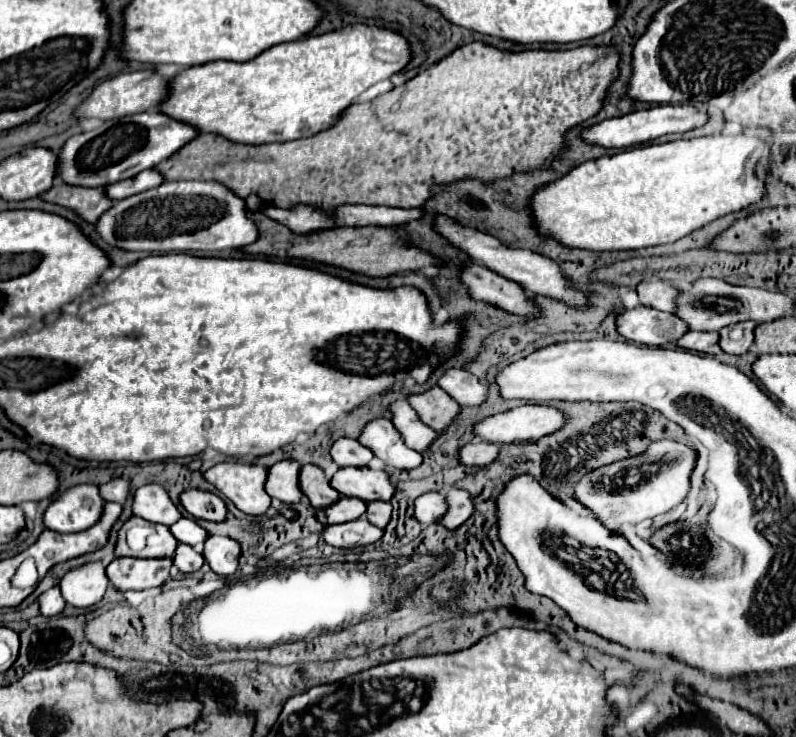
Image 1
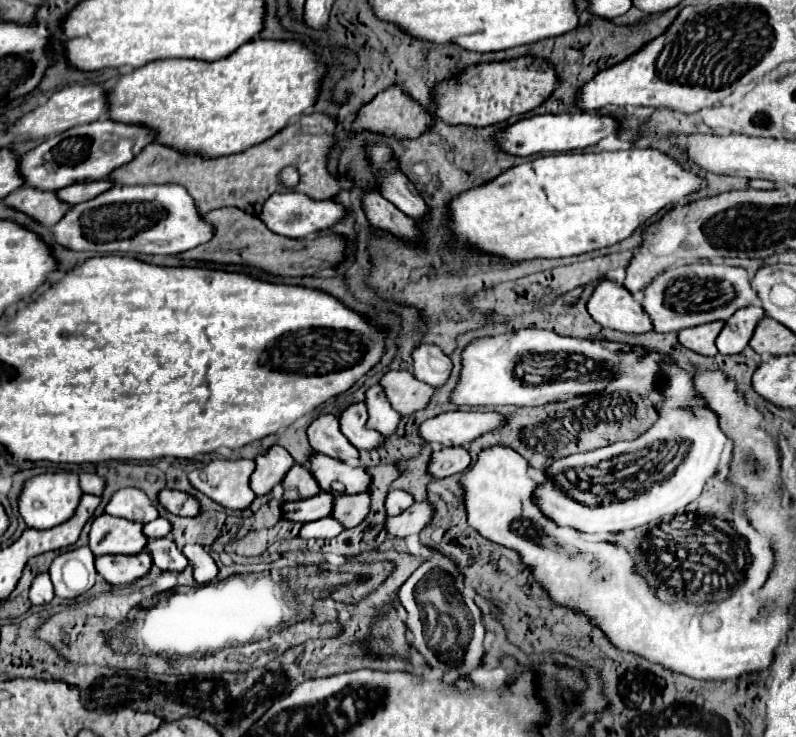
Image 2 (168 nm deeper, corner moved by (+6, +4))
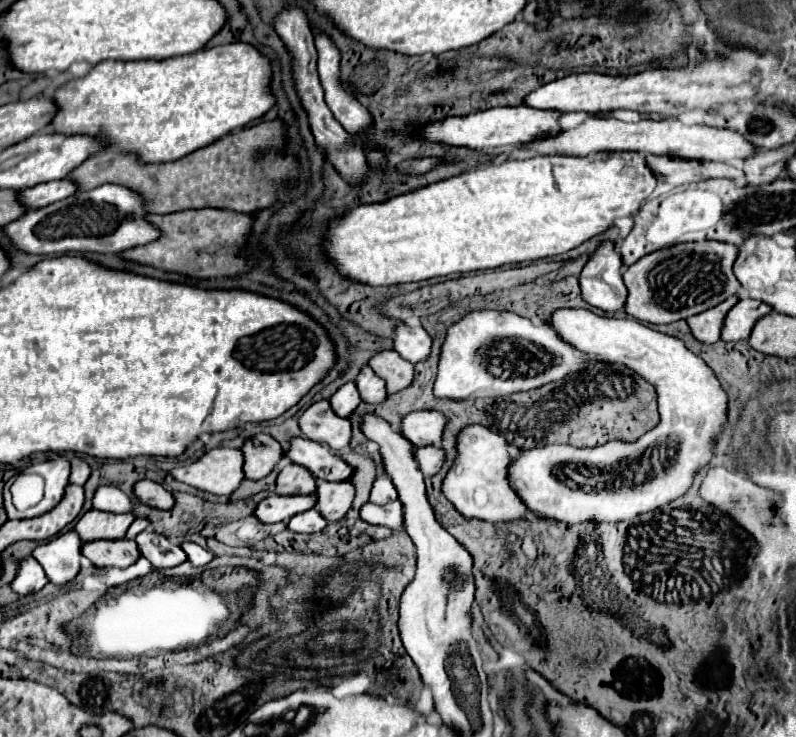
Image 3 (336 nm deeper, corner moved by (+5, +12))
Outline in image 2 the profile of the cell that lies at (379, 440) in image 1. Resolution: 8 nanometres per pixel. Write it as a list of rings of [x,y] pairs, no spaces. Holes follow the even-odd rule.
[[[364,402],[352,404],[340,416],[340,430],[358,450],[376,450],[384,444],[384,436],[376,434],[374,430],[368,430],[366,420],[368,420],[366,404]]]

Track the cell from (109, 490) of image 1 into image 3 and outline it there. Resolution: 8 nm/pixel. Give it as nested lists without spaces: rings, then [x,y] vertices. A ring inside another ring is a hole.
[[[71,458],[71,474],[69,474],[69,482],[71,484],[79,484],[83,486],[87,482],[87,478],[91,476],[91,468],[85,460],[81,458]]]

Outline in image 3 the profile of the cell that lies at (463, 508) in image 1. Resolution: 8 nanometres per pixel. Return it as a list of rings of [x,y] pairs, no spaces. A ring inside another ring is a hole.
[[[395,500],[395,502],[389,502],[385,506],[377,506],[377,504],[371,504],[367,502],[363,508],[361,508],[361,518],[367,522],[367,524],[373,524],[373,526],[387,526],[391,530],[397,530],[401,526],[401,502]]]

